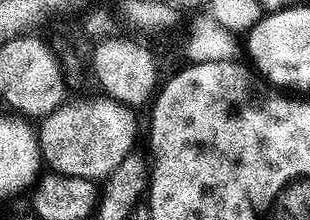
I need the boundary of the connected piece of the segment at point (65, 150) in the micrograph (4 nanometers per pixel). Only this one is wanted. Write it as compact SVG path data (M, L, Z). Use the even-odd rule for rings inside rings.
M96 94L92 100L73 100L42 117L37 131L46 167L60 176L102 181L117 170L127 155L136 151L135 135L139 124L128 105L110 96Z

